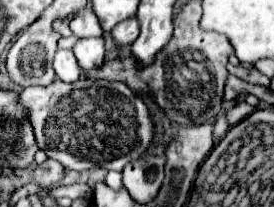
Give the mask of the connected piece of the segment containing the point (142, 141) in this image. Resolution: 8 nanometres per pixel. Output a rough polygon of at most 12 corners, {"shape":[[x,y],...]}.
{"shape":[[124,83],[26,87],[40,149],[66,169],[122,171],[154,141]]}

